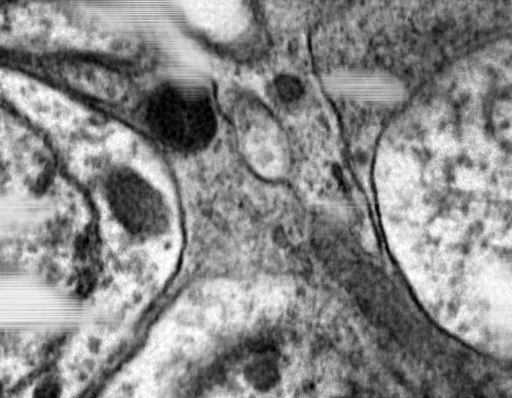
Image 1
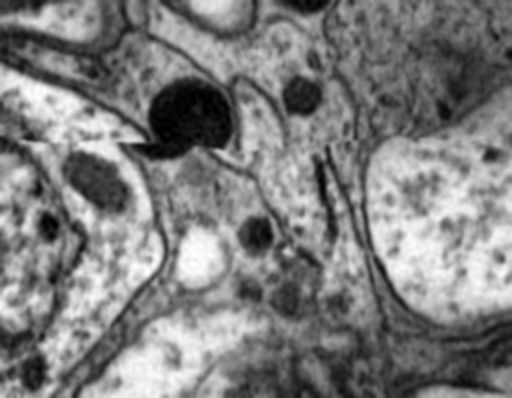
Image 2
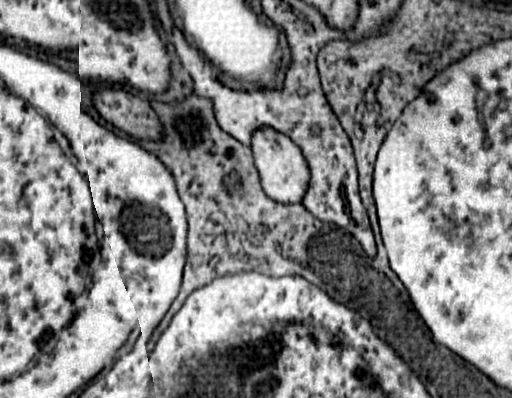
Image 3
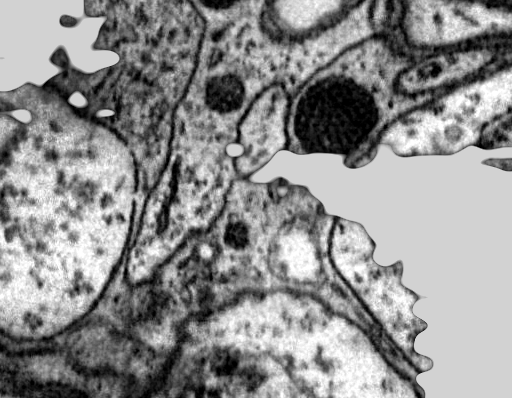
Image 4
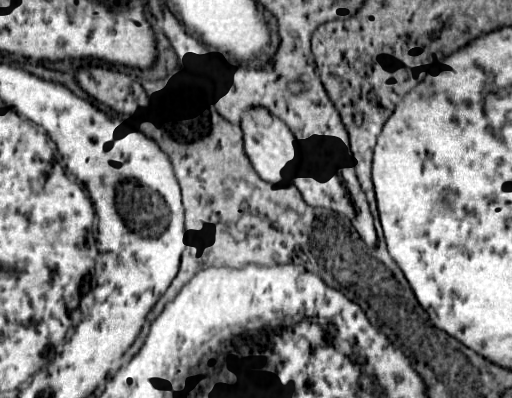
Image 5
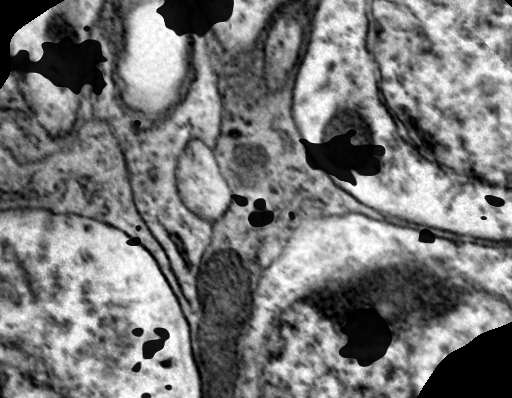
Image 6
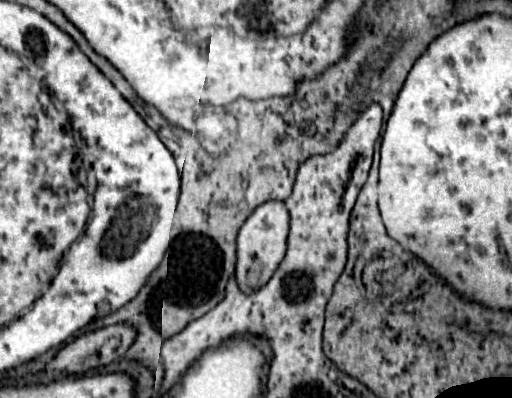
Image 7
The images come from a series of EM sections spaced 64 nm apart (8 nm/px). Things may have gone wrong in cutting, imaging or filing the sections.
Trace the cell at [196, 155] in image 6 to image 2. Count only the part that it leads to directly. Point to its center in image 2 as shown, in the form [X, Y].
[260, 135]

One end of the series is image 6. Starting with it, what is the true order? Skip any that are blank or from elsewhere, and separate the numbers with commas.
6, 3, 5, 1, 7, 4, 2

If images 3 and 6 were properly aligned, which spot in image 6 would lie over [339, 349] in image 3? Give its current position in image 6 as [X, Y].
[283, 354]

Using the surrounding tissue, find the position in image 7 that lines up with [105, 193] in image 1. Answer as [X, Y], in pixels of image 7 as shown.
[105, 233]

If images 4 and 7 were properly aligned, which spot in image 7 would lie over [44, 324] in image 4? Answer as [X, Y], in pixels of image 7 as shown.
[461, 43]

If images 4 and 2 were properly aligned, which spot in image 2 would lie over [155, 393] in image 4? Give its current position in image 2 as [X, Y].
[340, 391]

